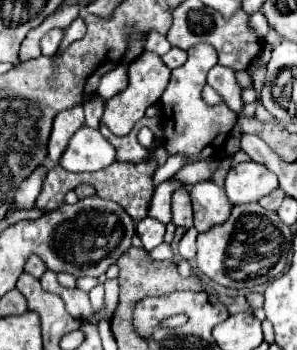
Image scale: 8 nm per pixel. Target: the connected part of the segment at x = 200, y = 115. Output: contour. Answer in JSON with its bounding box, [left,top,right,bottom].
[161,43,237,161]

